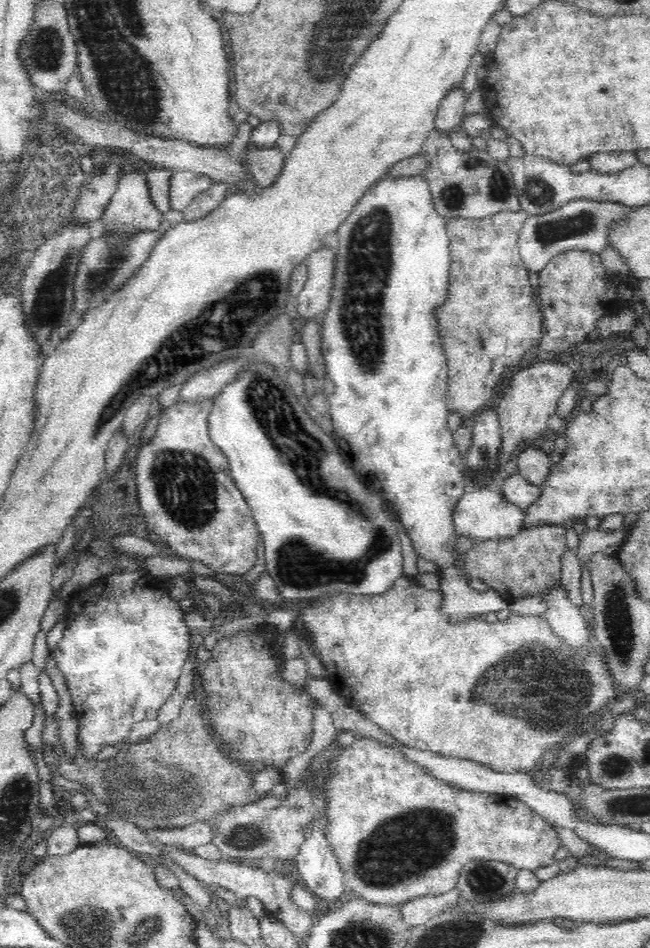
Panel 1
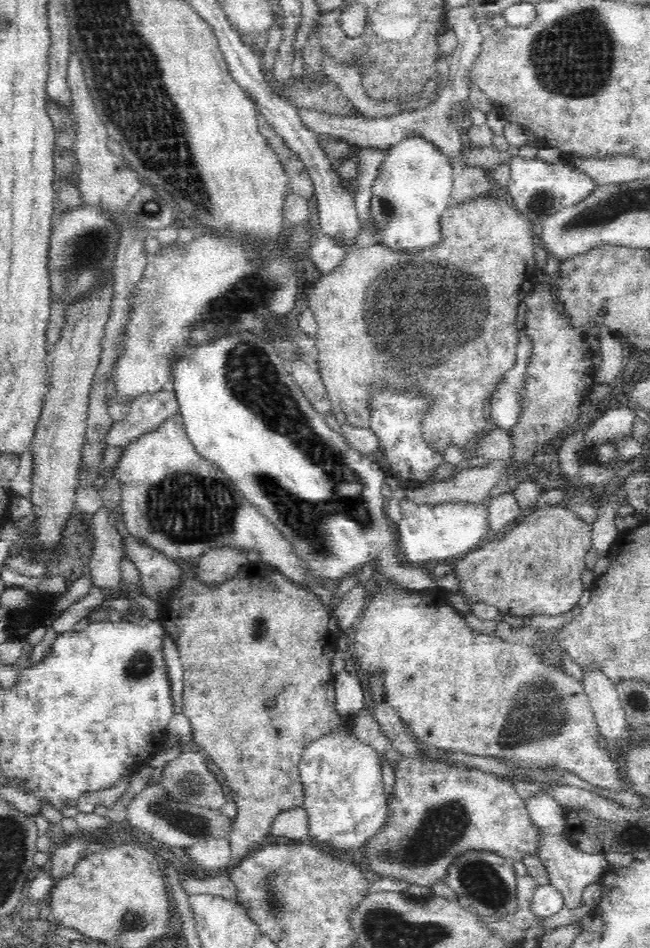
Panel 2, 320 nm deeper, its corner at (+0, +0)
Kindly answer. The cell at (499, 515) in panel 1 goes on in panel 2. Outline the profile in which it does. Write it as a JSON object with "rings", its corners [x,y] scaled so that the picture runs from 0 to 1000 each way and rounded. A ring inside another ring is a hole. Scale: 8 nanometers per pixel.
{"rings":[[[622,523],[615,527],[615,550],[609,554],[615,589],[642,599],[657,592],[711,589],[755,568],[754,539],[746,528],[649,532]]]}

